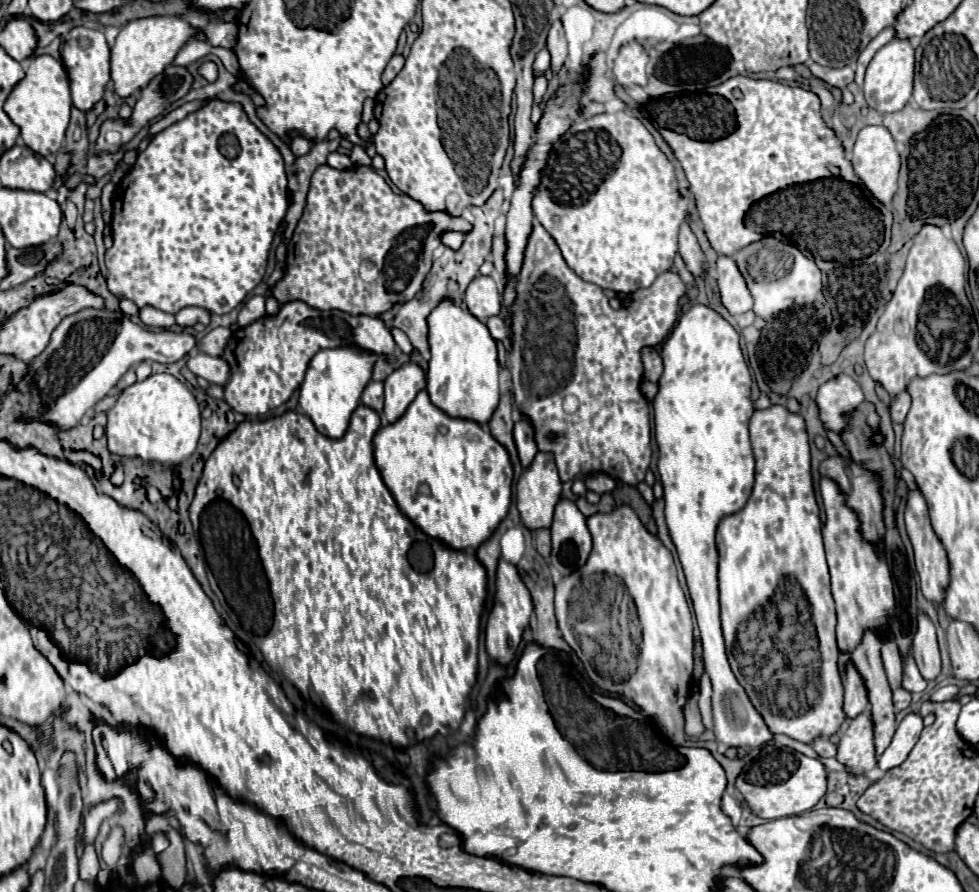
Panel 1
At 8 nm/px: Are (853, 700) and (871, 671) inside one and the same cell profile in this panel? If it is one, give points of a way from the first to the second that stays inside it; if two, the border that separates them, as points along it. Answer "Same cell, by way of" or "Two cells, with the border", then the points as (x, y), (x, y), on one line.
Two cells, with the border (851, 661), (860, 671), (861, 677), (864, 678), (866, 688), (868, 689), (870, 706), (872, 706), (871, 710)

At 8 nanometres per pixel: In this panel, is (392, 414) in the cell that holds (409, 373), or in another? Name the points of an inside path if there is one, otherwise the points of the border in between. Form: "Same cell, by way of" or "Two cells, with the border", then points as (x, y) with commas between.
Same cell, by way of (393, 408)

